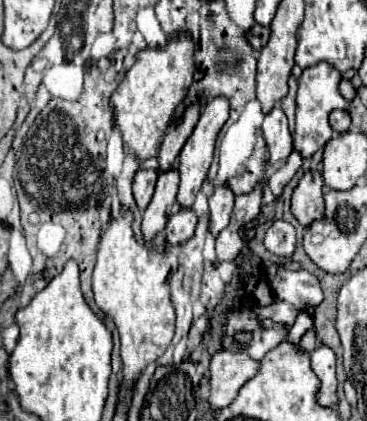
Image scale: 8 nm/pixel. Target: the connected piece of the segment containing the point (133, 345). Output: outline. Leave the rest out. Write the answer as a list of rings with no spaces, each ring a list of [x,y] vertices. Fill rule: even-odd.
[[[121,207],[119,217],[109,219],[97,245],[97,263],[92,275],[92,291],[97,307],[113,319],[121,337],[123,375],[121,385],[135,385],[139,373],[161,357],[175,331],[175,309],[169,299],[167,277],[177,269],[177,257],[165,249],[161,253],[141,245],[133,235],[133,213]]]

